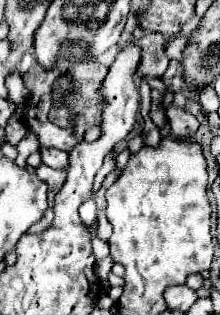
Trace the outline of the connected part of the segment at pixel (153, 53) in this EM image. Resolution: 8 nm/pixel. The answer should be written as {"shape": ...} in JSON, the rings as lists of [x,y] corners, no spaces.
{"shape":[[[145,33],[141,39],[135,39],[133,45],[141,49],[141,61],[137,67],[139,77],[159,77],[167,71],[169,59],[161,47],[165,37],[161,33]]]}

